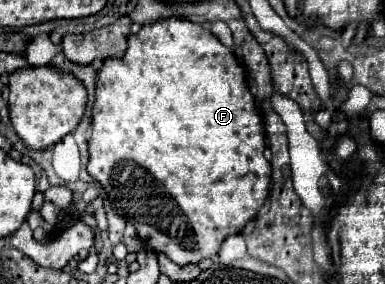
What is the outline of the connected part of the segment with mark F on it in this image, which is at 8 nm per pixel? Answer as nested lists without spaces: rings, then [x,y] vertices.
[[[167,18],[157,20],[155,24],[145,24],[137,34],[127,38],[127,52],[121,58],[107,58],[97,72],[95,84],[95,104],[91,112],[91,138],[89,138],[89,162],[87,172],[103,186],[111,208],[115,214],[131,222],[139,234],[139,238],[155,252],[165,252],[175,264],[185,266],[189,262],[199,262],[203,258],[211,258],[219,252],[219,244],[229,234],[241,232],[241,228],[255,218],[257,210],[265,204],[269,196],[271,182],[271,166],[265,158],[265,136],[261,126],[261,116],[255,110],[255,100],[245,82],[245,70],[235,60],[231,48],[221,44],[215,34],[207,34],[201,24],[183,20],[183,18]]]

